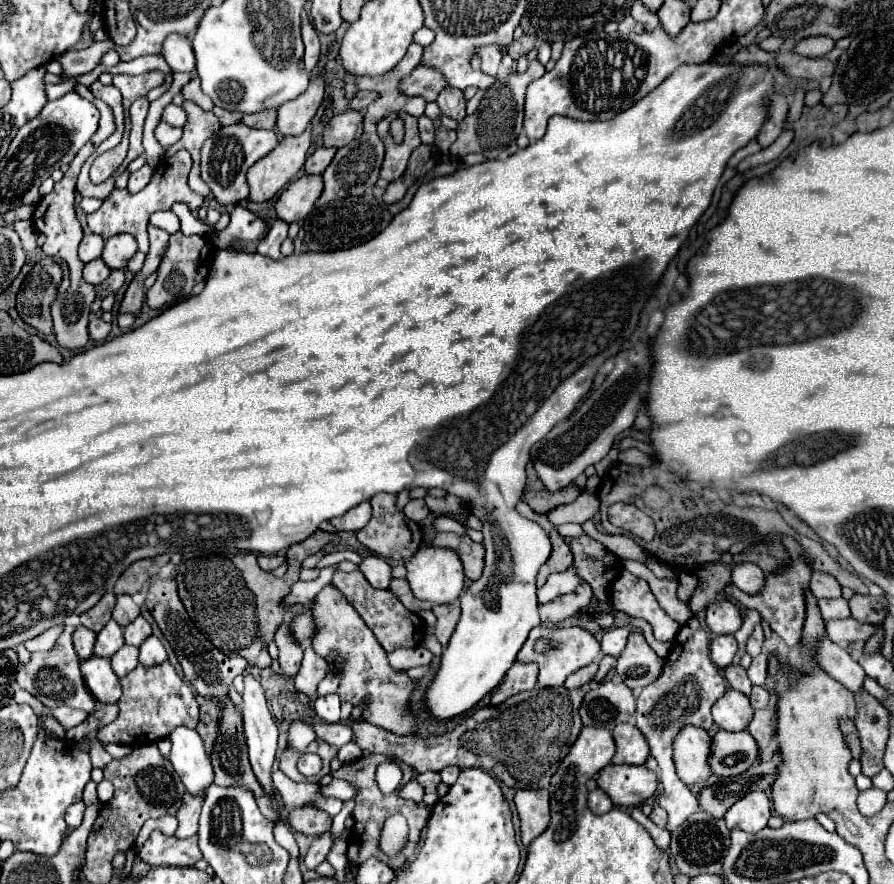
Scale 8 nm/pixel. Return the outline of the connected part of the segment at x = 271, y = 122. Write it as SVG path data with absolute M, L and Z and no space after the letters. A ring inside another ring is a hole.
M265 109L265 111L253 113L253 115L245 115L241 121L243 121L245 125L249 125L249 127L273 129L273 127L276 126L277 111L275 111L275 109Z

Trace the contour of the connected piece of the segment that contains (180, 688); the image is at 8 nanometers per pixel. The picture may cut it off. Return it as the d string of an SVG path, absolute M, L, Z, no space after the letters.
M163 661L153 667L137 665L131 673L121 679L123 695L119 699L119 715L113 723L105 725L97 731L97 739L103 745L119 743L129 747L139 747L145 743L155 743L173 731L173 727L185 725L195 729L199 721L199 707L195 701L195 693L191 685L187 685L181 677L177 677L175 667L169 661Z

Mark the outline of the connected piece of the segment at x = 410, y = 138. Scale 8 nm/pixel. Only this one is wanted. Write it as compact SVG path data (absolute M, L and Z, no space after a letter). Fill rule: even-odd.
M391 113L391 115L387 115L385 119L379 121L377 131L379 131L379 137L385 143L385 161L383 161L379 177L387 179L387 181L395 181L403 175L407 161L409 161L409 155L421 143L419 131L417 131L417 119L411 117L411 115L405 115L405 113ZM395 119L401 119L405 123L405 137L403 137L401 143L397 143L389 133L389 125Z

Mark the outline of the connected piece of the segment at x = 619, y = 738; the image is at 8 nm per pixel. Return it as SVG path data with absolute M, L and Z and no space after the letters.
M623 723L613 729L613 739L617 745L617 753L613 763L627 763L627 765L643 765L649 757L649 745L641 731L633 723Z

